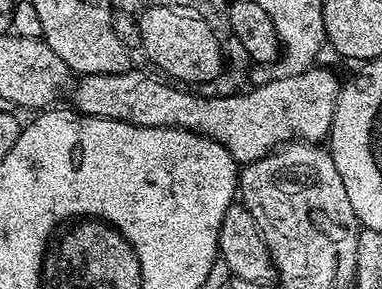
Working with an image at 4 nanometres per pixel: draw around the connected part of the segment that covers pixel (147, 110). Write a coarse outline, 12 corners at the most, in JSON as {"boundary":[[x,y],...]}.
{"boundary":[[313,66],[235,96],[130,68],[82,76],[89,117],[190,130],[239,165],[329,136],[341,79]]}

